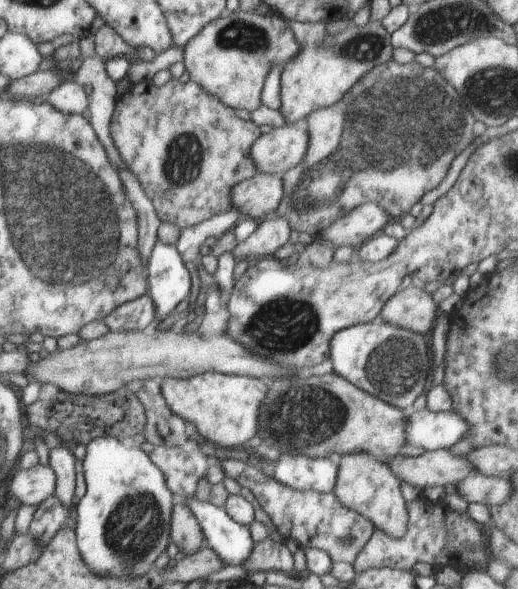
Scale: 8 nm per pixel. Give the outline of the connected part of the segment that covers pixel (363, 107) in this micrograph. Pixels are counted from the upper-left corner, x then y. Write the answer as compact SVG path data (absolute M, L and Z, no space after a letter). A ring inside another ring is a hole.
M416 61L378 64L357 80L342 100L317 109L304 120L310 136L308 150L302 162L281 175L284 198L275 214L286 217L298 233L307 232L314 238L362 203L382 206L391 218L404 216L426 192L444 180L454 158L473 142L474 122L454 88L434 68L423 67Z

